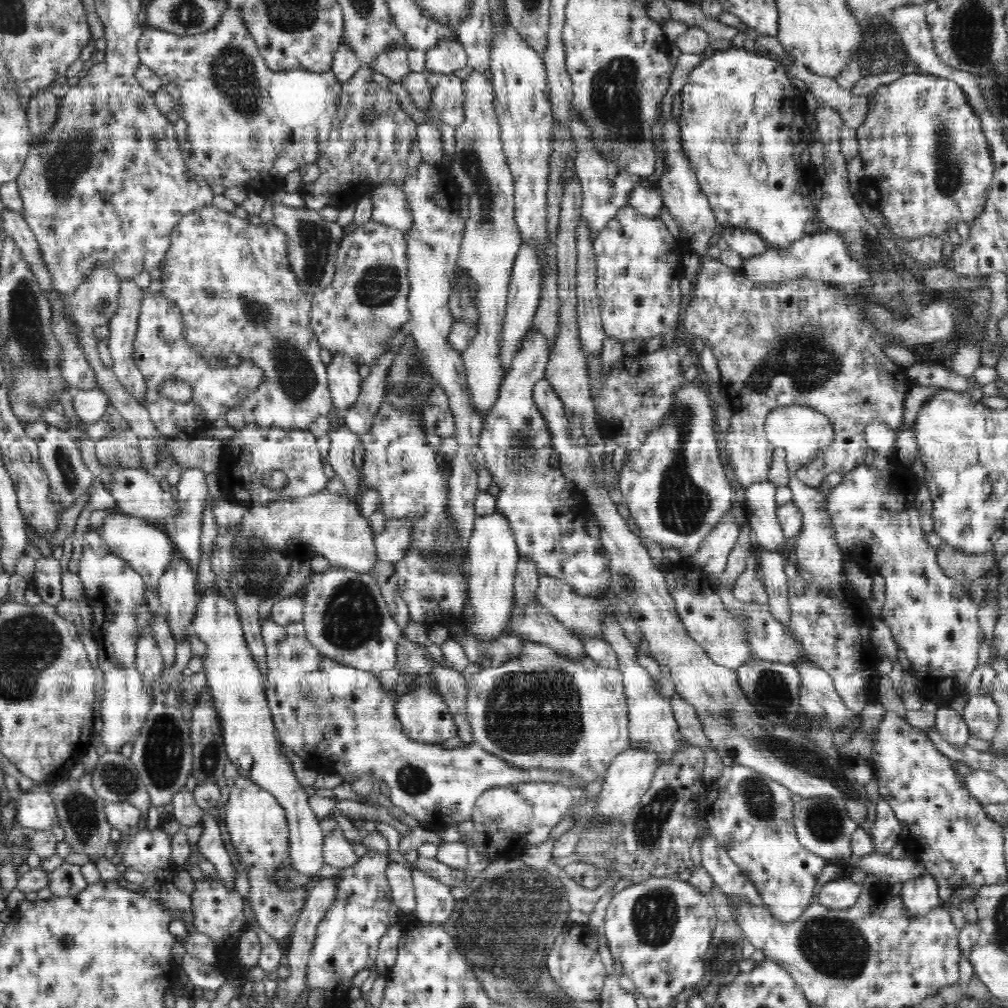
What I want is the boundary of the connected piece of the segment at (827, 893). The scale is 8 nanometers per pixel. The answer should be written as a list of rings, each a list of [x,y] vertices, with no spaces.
[[[834,879],[820,888],[816,902],[833,910],[852,909],[859,902],[864,886],[850,879]]]

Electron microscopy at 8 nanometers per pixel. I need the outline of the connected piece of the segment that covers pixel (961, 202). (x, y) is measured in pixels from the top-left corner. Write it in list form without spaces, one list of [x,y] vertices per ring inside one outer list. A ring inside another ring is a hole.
[[[908,69],[906,74],[899,79],[878,87],[872,95],[873,101],[869,104],[867,117],[854,130],[859,144],[858,153],[864,164],[862,166],[864,176],[860,179],[860,195],[864,198],[872,199],[883,217],[886,218],[889,230],[902,240],[916,240],[916,238],[928,236],[928,234],[930,236],[945,236],[948,228],[950,226],[956,228],[958,222],[972,224],[978,218],[978,214],[984,210],[984,204],[986,204],[989,188],[993,181],[995,166],[990,152],[990,144],[988,144],[986,135],[981,129],[981,122],[976,116],[975,110],[968,104],[964,91],[950,78],[940,78],[932,74],[920,74],[917,70]]]

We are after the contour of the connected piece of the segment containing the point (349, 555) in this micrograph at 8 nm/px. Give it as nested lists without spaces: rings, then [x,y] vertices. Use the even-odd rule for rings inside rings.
[[[326,490],[300,499],[282,501],[276,498],[269,504],[255,505],[240,519],[239,531],[224,531],[214,539],[210,556],[212,572],[218,576],[218,582],[230,583],[234,574],[234,555],[230,546],[259,538],[268,548],[281,552],[286,559],[311,560],[314,556],[324,556],[332,567],[369,573],[377,560],[375,536],[368,518],[359,509],[360,504]]]

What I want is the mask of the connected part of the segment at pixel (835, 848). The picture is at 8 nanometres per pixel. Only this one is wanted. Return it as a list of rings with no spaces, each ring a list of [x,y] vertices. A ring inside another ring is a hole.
[[[802,798],[794,805],[793,824],[796,837],[804,849],[819,855],[828,862],[847,861],[852,854],[852,834],[859,827],[849,817],[847,809],[826,798]]]

